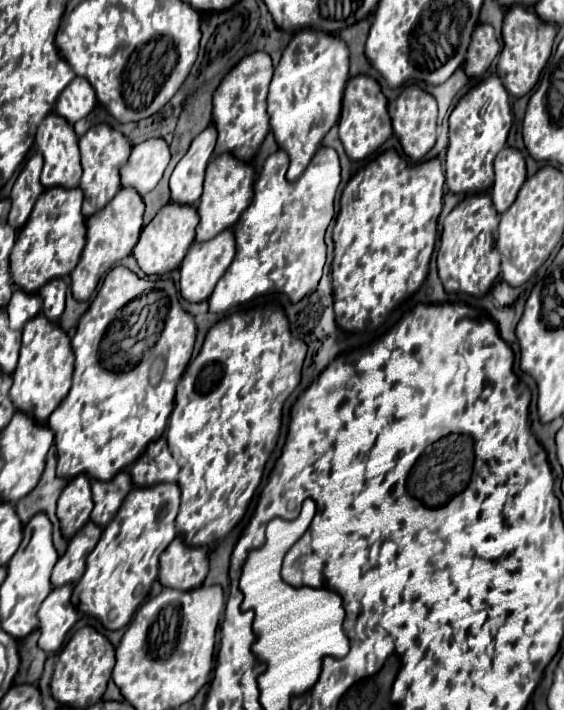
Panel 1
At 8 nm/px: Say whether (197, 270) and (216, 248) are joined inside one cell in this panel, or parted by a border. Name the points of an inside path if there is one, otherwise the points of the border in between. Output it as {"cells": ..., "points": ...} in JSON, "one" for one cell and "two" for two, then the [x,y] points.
{"cells":"one","points":[[203,264]]}

